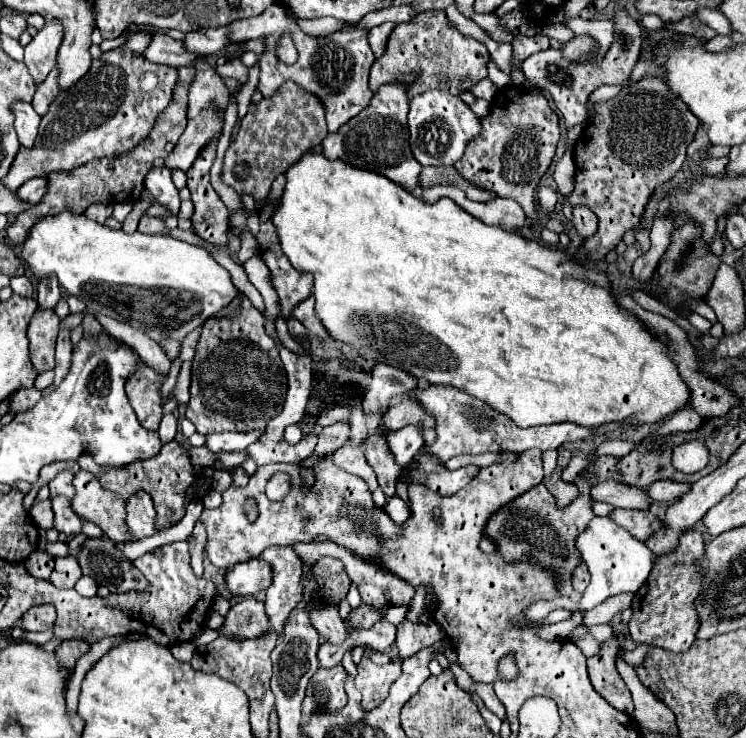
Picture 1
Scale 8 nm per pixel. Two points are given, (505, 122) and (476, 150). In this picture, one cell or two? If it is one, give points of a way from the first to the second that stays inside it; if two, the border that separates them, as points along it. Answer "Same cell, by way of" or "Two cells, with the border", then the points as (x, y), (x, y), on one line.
Same cell, by way of (510, 127), (495, 137), (490, 142)

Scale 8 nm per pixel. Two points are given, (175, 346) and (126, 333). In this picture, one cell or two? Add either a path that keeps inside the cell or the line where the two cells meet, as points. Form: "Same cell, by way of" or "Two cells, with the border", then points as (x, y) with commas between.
Two cells, with the border (158, 342), (161, 346), (161, 349), (165, 351), (165, 355), (168, 355), (169, 359), (171, 359), (172, 362)

